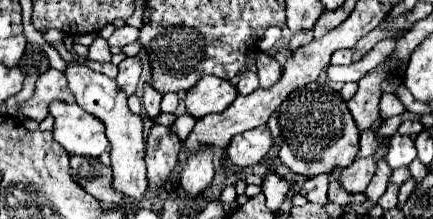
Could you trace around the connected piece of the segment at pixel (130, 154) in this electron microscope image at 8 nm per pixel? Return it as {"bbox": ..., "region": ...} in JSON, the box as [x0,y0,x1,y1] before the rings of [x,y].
{"bbox":[65,62,147,200],"region":[[[67,62],[65,76],[69,88],[77,98],[77,104],[89,114],[97,116],[105,128],[111,142],[111,168],[113,168],[113,190],[121,192],[123,198],[141,200],[147,192],[147,166],[145,166],[145,140],[143,140],[143,122],[141,116],[135,116],[127,108],[127,96],[119,92],[119,86],[113,78],[107,78],[81,62]]]}

